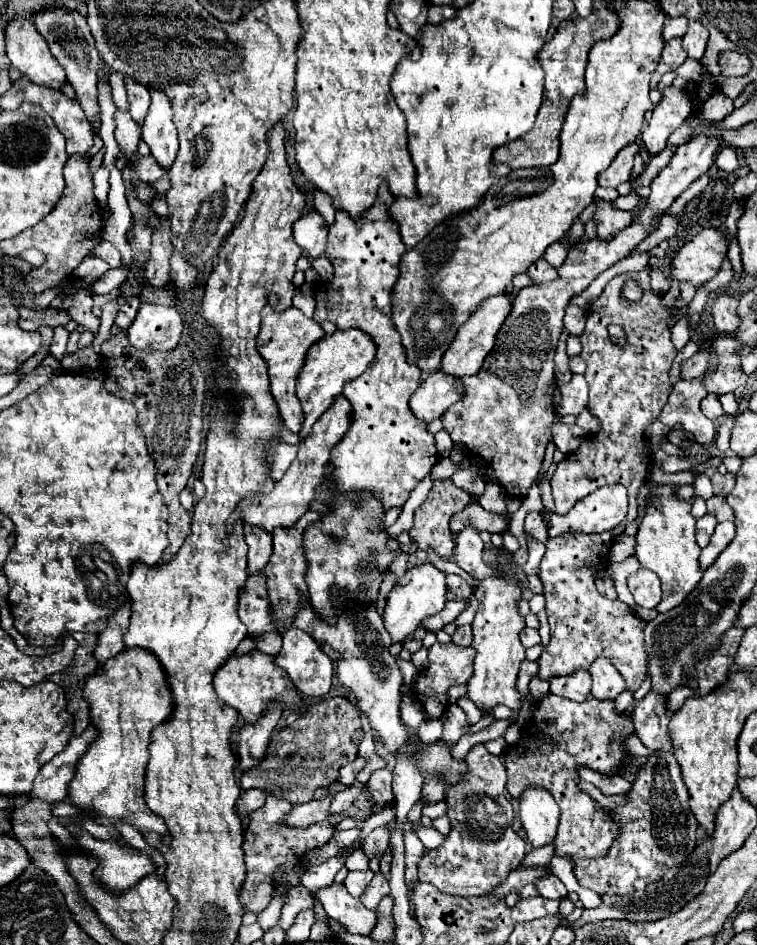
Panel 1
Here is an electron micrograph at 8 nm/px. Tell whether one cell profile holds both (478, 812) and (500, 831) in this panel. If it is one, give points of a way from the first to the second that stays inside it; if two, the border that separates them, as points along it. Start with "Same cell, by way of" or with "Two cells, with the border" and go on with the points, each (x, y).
Same cell, by way of (488, 822)

